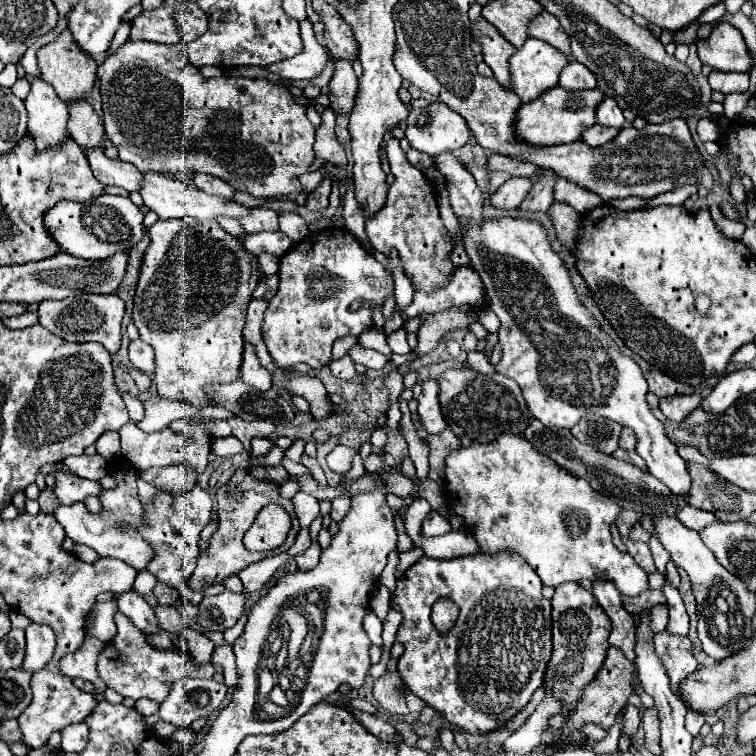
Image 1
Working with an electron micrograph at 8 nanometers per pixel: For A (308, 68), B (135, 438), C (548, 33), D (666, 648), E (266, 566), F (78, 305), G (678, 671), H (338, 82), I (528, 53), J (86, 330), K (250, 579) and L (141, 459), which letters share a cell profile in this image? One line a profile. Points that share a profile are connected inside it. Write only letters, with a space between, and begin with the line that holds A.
A
B L
C
D G
E K
F J
H
I

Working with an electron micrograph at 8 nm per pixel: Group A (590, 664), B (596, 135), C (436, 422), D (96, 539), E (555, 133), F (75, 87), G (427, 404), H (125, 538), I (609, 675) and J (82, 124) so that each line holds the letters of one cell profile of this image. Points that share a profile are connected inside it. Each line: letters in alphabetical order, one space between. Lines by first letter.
A
B
C G
D H
E
F
I
J

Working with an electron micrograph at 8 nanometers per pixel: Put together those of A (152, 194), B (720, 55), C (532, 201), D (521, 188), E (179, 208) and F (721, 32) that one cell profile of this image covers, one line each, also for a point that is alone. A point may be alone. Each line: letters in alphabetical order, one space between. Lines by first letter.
A E
B F
C
D

